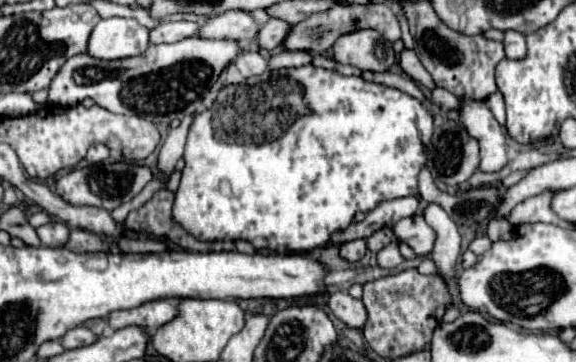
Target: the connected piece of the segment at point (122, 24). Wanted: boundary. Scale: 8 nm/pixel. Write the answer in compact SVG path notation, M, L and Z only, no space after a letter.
M102 19L90 33L88 55L94 59L124 59L144 53L148 47L148 29L136 19Z

